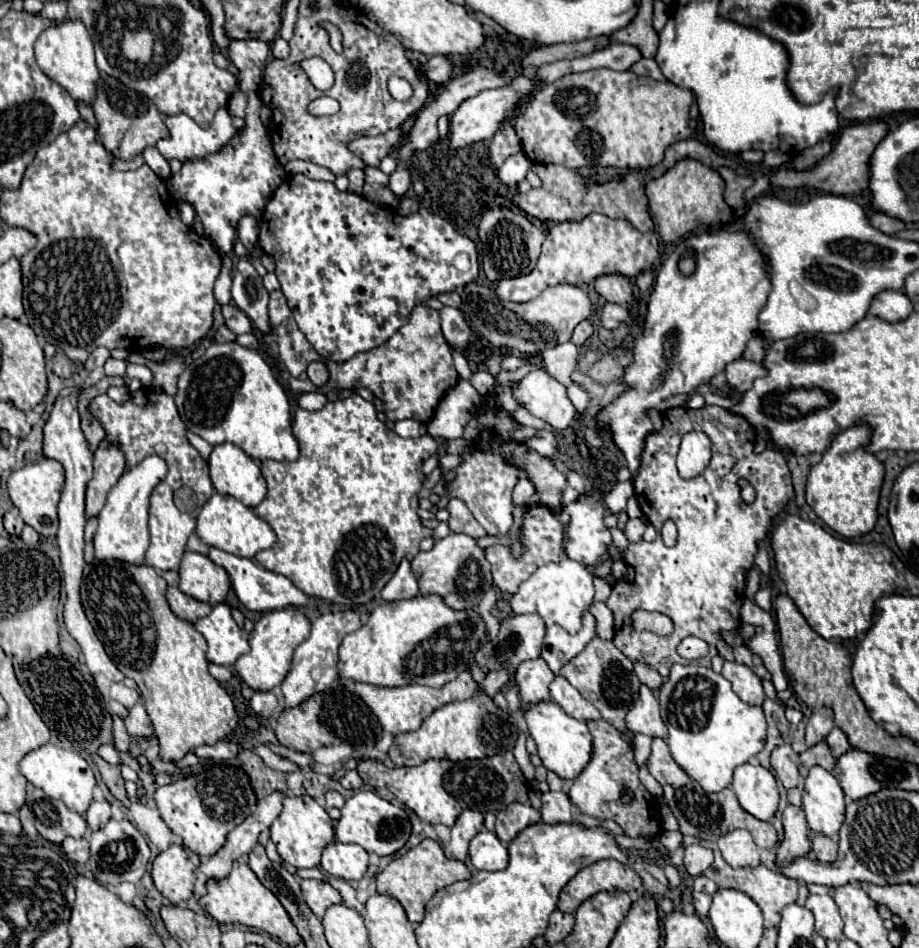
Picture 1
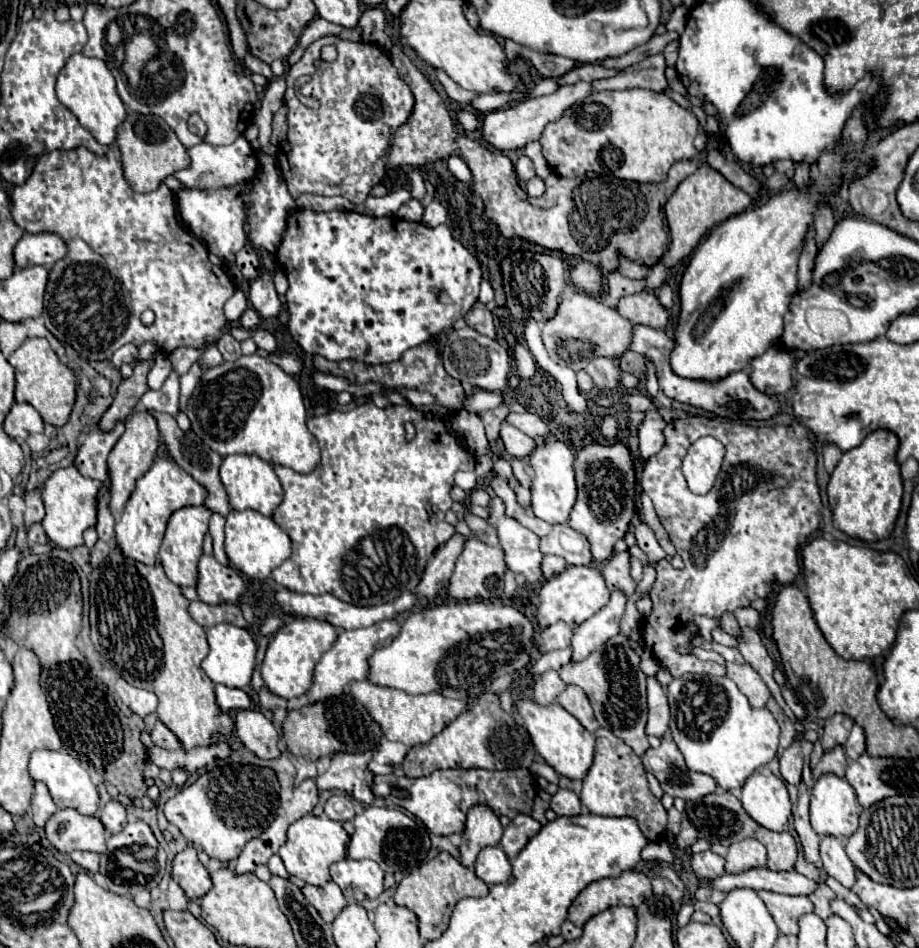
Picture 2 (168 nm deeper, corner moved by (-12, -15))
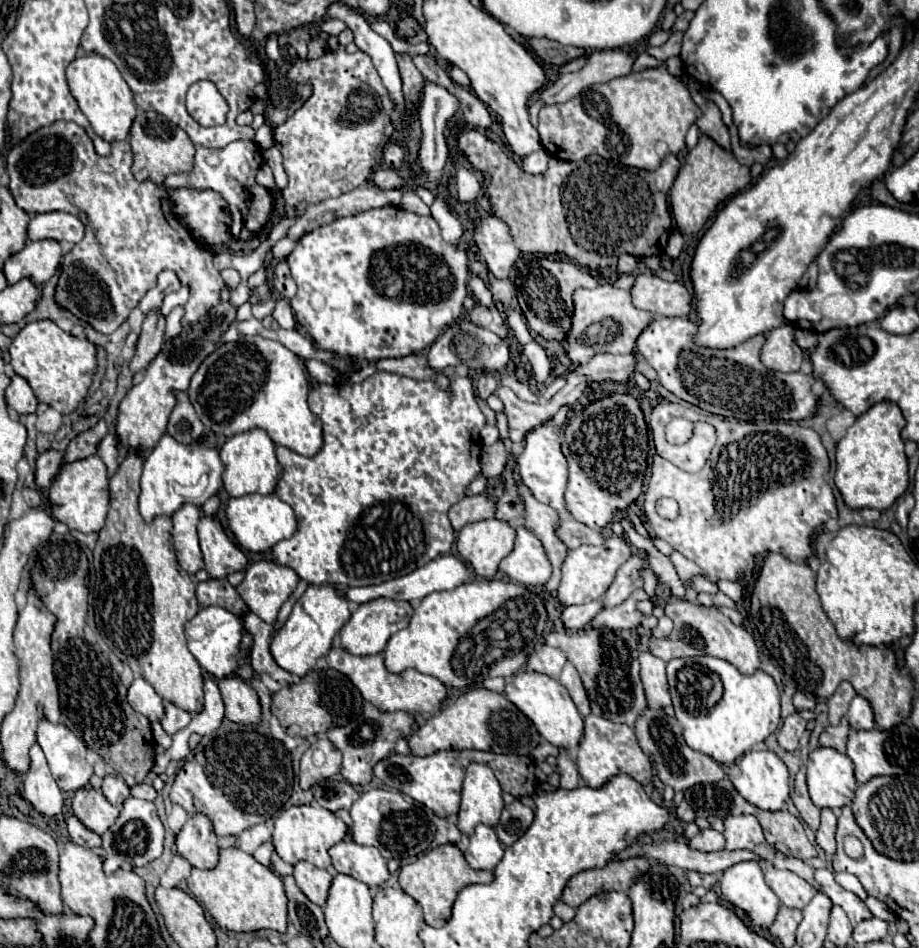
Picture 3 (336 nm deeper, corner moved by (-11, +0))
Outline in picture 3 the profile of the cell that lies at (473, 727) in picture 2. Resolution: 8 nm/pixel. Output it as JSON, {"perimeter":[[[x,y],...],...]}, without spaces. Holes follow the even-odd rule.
{"perimeter":[[[484,687],[462,693],[454,703],[446,705],[436,717],[428,719],[418,731],[408,737],[408,747],[412,755],[418,757],[434,755],[442,749],[492,749],[494,753],[530,755],[530,751],[538,743],[540,735],[532,721],[524,713],[520,713],[514,703],[510,703],[502,693],[494,693]]]}

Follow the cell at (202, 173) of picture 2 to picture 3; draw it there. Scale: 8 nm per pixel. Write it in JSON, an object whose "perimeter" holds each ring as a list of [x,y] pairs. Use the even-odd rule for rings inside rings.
{"perimeter":[[[234,141],[222,149],[206,149],[202,145],[196,145],[196,157],[194,157],[192,171],[174,173],[166,177],[164,185],[172,189],[192,187],[192,189],[214,189],[222,193],[222,197],[228,201],[228,211],[232,215],[230,233],[240,241],[248,241],[260,233],[260,229],[270,221],[270,213],[272,213],[272,201],[274,201],[272,193],[254,181],[262,163],[264,163],[262,155],[258,153],[252,141],[244,141],[244,143]]]}

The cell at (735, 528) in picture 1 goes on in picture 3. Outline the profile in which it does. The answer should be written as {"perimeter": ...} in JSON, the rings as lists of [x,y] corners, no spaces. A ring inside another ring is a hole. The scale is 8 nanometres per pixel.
{"perimeter":[[[660,401],[656,407],[660,417],[658,421],[664,425],[674,417],[712,423],[718,433],[718,443],[700,473],[686,473],[658,455],[652,459],[652,473],[644,495],[644,513],[652,531],[682,533],[682,555],[694,561],[712,583],[718,583],[720,579],[734,583],[742,581],[744,573],[756,567],[756,557],[766,555],[768,551],[780,553],[796,563],[802,563],[812,555],[812,533],[838,513],[832,489],[824,479],[830,469],[828,453],[814,429],[790,421],[738,421],[734,417],[718,417],[714,413],[704,413],[670,401]],[[662,497],[676,499],[680,507],[676,519],[662,519],[656,513],[656,501]]]}

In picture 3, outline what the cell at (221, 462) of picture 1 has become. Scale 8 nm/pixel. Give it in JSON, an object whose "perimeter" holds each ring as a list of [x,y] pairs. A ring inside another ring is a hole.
{"perimeter":[[[252,429],[248,433],[230,437],[220,449],[220,459],[224,463],[222,481],[224,481],[226,491],[232,497],[242,497],[248,493],[260,493],[260,495],[274,493],[280,471],[278,471],[278,461],[274,455],[274,443],[266,431]]]}

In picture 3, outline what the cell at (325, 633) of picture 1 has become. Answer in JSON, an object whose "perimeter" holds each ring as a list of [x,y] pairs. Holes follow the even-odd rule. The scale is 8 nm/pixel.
{"perimeter":[[[376,599],[364,605],[358,605],[354,613],[350,615],[348,623],[340,629],[340,647],[352,655],[366,657],[366,655],[378,655],[384,651],[386,641],[392,633],[398,629],[404,629],[410,623],[412,617],[412,605],[404,601],[392,601],[392,599]]]}

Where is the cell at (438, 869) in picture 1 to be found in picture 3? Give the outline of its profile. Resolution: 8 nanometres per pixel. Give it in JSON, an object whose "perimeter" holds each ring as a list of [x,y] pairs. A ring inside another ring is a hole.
{"perimeter":[[[444,843],[444,845],[438,845],[438,847],[430,849],[428,853],[424,853],[418,861],[400,867],[398,883],[404,893],[414,897],[422,905],[426,923],[432,927],[442,927],[450,919],[452,903],[462,887],[466,887],[470,883],[490,883],[492,879],[494,879],[494,875],[490,871],[472,869],[468,865],[468,861],[464,859],[464,853],[456,845]]]}

